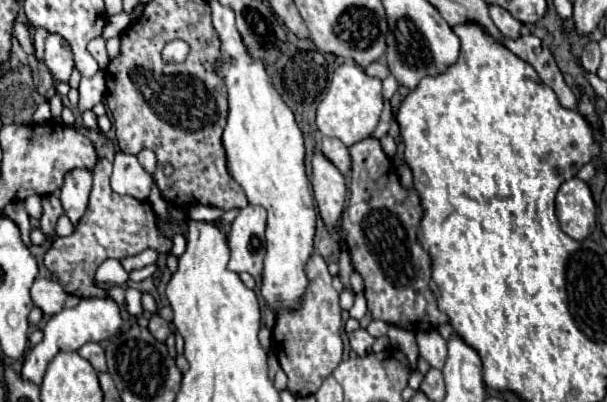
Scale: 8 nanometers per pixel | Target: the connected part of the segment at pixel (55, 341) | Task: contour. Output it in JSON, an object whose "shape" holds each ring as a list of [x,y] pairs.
{"shape":[[[82,298],[78,306],[64,308],[60,314],[54,314],[46,326],[44,326],[44,340],[30,348],[30,352],[24,356],[22,364],[22,380],[28,380],[32,384],[42,384],[46,366],[58,352],[72,352],[84,346],[86,342],[102,342],[110,338],[118,328],[122,326],[120,308],[112,298]]]}

